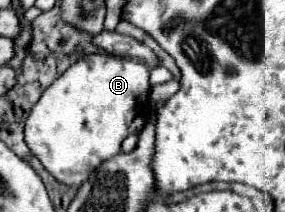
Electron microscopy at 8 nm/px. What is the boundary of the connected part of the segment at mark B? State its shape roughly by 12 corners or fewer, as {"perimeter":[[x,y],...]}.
{"perimeter":[[85,55],[37,101],[25,143],[79,189],[147,123],[149,69]]}

